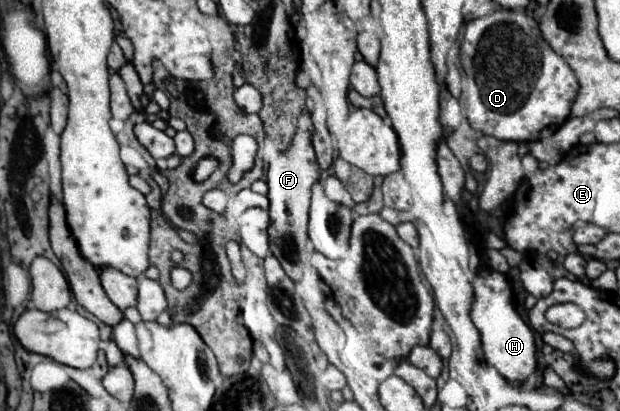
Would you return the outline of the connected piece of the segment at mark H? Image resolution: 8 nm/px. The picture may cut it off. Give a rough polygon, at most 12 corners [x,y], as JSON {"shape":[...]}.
{"shape":[[476,274],[472,322],[484,360],[522,384],[536,372],[536,336],[504,274]]}

